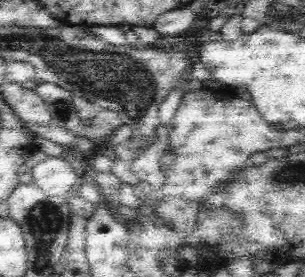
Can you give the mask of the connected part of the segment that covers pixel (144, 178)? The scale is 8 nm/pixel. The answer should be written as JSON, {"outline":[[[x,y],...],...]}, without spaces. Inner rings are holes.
{"outline":[[[160,124],[155,130],[154,144],[148,146],[134,162],[130,169],[136,178],[142,182],[145,189],[159,189],[165,183],[165,174],[162,172],[161,158],[168,152],[168,128]]]}

